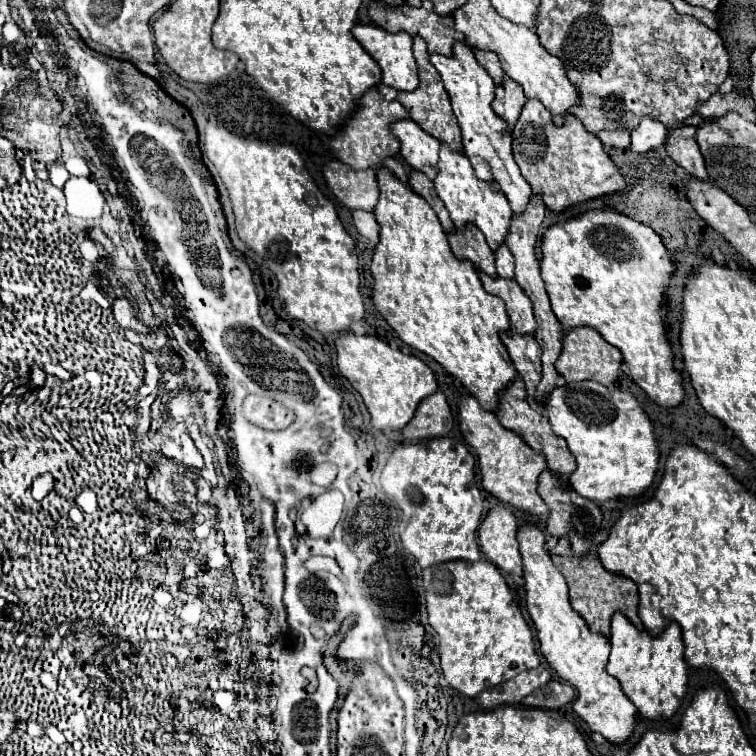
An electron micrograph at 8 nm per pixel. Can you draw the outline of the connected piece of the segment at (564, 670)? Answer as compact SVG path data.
M536 524L522 526L518 532L518 542L524 560L524 580L528 594L526 608L534 620L542 656L562 680L578 690L572 708L588 724L588 728L592 732L600 732L612 744L624 744L634 732L636 708L624 696L620 684L606 674L610 642L604 636L590 632L584 618L572 610L566 580L544 550L546 538L540 528Z

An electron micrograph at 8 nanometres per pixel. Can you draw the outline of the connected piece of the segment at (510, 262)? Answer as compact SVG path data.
M506 244L496 250L496 270L500 278L514 278L514 258Z

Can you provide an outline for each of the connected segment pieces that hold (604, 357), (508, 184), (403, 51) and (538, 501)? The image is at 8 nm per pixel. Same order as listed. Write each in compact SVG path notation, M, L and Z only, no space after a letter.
M572 328L562 340L562 352L556 360L556 370L566 378L566 382L576 380L596 380L604 386L610 386L620 376L622 368L622 354L618 348L608 344L594 328Z
M464 42L454 46L454 54L452 58L440 56L440 54L432 54L430 62L434 64L434 68L438 70L438 74L442 76L442 82L446 86L446 92L450 96L452 102L452 110L454 116L458 118L458 126L462 130L462 146L464 146L464 154L470 158L472 168L476 172L476 176L484 182L492 182L498 186L498 190L506 196L506 200L512 206L512 212L516 216L520 216L530 198L532 198L532 188L530 184L522 178L514 158L512 158L512 130L510 126L498 118L492 110L492 98L494 98L494 82L488 76L488 72L476 62L472 48L466 46Z
M366 24L354 26L352 34L382 68L382 84L398 92L414 92L418 88L418 68L412 56L412 38L408 34L388 34L378 26Z
M468 396L460 404L460 432L464 440L476 450L480 474L482 474L482 486L492 496L496 496L500 502L510 504L530 516L548 516L550 510L544 506L544 500L538 494L538 478L546 468L546 462L540 454L532 454L516 434L510 430L504 430L500 426L498 418L492 412L486 412L474 396Z

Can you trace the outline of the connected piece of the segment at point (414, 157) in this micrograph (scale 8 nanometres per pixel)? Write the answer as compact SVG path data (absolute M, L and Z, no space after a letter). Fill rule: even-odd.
M400 120L392 124L394 136L400 140L400 154L414 168L424 172L430 180L438 174L438 142L430 134L424 134L412 120Z

